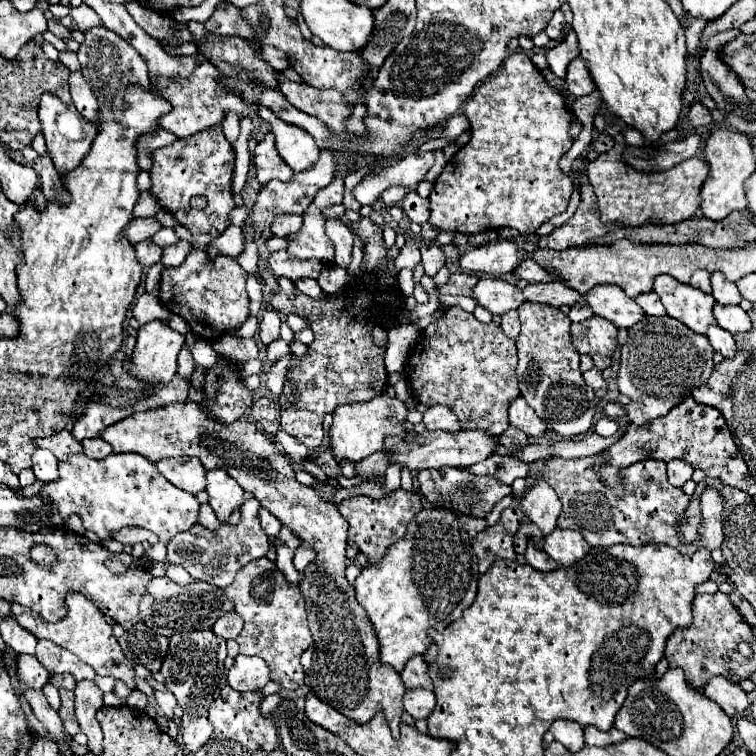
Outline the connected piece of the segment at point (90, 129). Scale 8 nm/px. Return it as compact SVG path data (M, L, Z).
M48 93L42 95L38 117L40 117L40 123L42 123L42 135L46 139L50 159L52 159L54 167L58 169L58 173L66 175L68 171L72 171L80 165L80 161L88 153L94 137L98 135L98 127L92 125L90 121L86 121L84 117L80 117L80 113L76 111L74 105L64 105L58 97L48 95Z

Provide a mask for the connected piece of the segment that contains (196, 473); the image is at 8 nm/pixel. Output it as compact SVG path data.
M188 457L188 459L164 459L156 463L158 471L178 489L196 495L198 491L206 489L206 471L200 465L200 461Z

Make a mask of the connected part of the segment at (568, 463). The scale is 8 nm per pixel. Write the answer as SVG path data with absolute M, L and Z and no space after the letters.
M604 452L578 459L564 459L564 457L552 455L544 463L541 475L538 473L536 477L526 477L526 491L512 493L512 497L520 501L536 481L544 477L552 485L552 489L556 489L562 501L562 513L558 517L558 527L580 531L592 547L608 547L616 543L628 543L628 545L666 543L680 553L688 555L704 547L705 541L703 545L698 541L689 545L686 543L680 545L676 527L678 527L678 521L686 515L688 501L682 489L668 485L664 461L646 459L646 461L632 463L626 469L622 469L624 493L620 495L616 495L599 481L599 467L605 461Z

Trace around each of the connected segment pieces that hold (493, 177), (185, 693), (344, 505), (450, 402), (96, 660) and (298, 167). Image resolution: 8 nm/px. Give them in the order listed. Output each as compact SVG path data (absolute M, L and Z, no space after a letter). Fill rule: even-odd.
M510 55L500 73L486 79L468 99L464 113L470 121L470 141L456 153L456 157L448 161L440 177L434 181L434 189L428 197L432 227L464 235L500 227L514 227L520 233L534 233L544 221L566 211L574 185L572 179L560 171L558 161L572 147L572 139L568 137L570 111L566 109L566 99L546 83L528 55Z
M190 631L176 633L170 637L168 655L162 663L164 685L176 695L178 705L182 705L182 723L180 735L186 753L196 753L214 733L212 723L208 721L208 707L214 701L214 689L218 687L224 675L224 659L226 659L226 641L208 631Z
M396 489L394 493L390 493L388 497L376 501L365 495L350 497L344 499L338 505L340 515L348 521L350 529L348 529L348 545L356 547L360 553L366 555L370 565L376 565L382 555L386 553L388 545L396 543L400 537L404 537L406 533L406 525L408 521L422 509L420 505L420 497L416 493L408 493L402 489Z
M460 307L446 309L440 321L432 321L412 349L406 363L406 379L414 399L422 405L450 407L464 429L486 429L502 435L508 425L508 405L520 395L516 381L516 343L496 323L480 323Z
M70 593L66 597L66 605L68 605L68 615L64 619L60 619L58 623L46 623L42 617L38 617L34 611L30 611L22 605L14 605L12 611L14 611L14 619L26 631L36 635L38 639L48 639L48 641L72 651L84 663L88 663L98 675L110 675L114 679L122 679L130 689L136 689L136 675L134 675L132 663L126 659L120 643L112 635L112 625L106 623L104 613L90 599L86 599L80 593Z
M262 105L258 109L258 113L264 121L270 121L276 151L280 153L280 157L284 159L284 163L288 163L288 167L292 171L296 171L296 173L304 171L318 161L320 149L308 131L280 121L270 109L266 109Z

